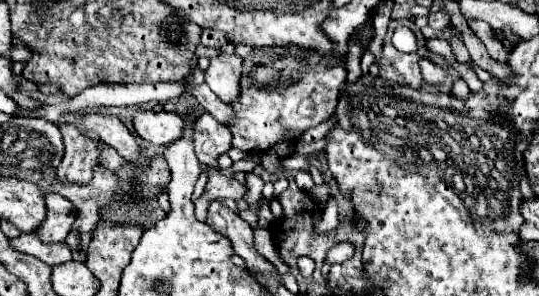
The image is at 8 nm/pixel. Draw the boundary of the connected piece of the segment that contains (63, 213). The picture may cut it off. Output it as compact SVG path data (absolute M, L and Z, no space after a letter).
M47 193L45 205L47 205L47 215L33 233L39 233L39 237L43 237L43 241L61 243L61 241L65 241L65 237L73 225L75 207L69 199L65 199L59 193Z

